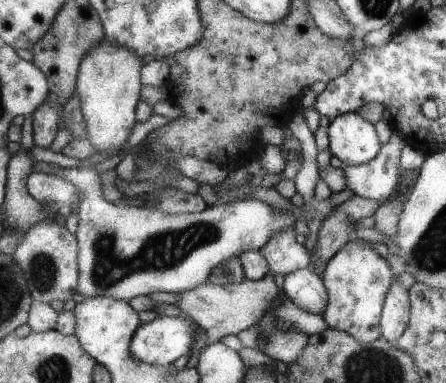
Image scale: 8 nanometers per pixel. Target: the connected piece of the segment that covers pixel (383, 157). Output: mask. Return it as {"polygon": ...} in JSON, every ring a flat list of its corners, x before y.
{"polygon":[[392,131,390,137,383,143,382,150,366,163,344,166,342,168,345,188,350,190,355,197,363,197,369,200,380,200,381,202,389,199,389,194,393,192,399,176,399,155,401,149,406,145,401,133]]}

